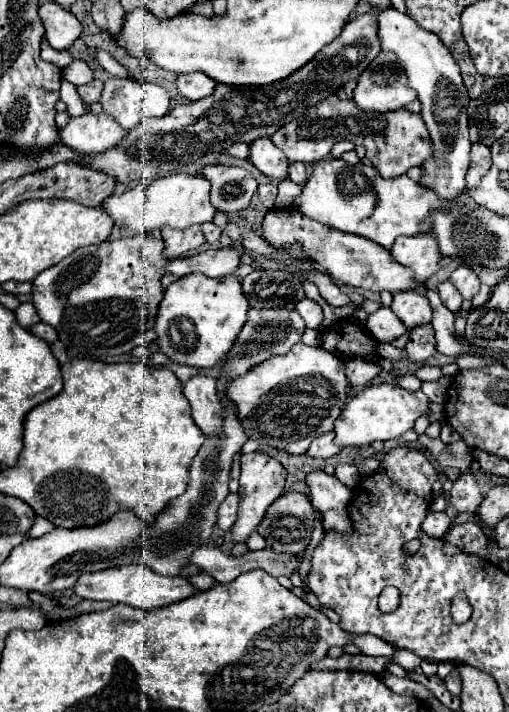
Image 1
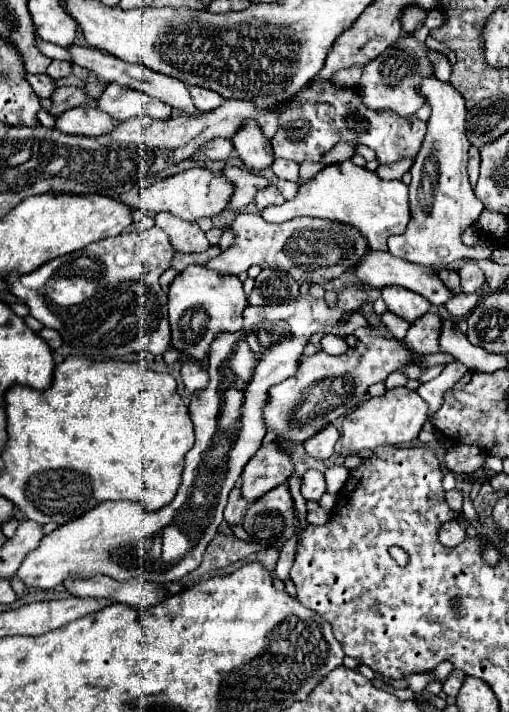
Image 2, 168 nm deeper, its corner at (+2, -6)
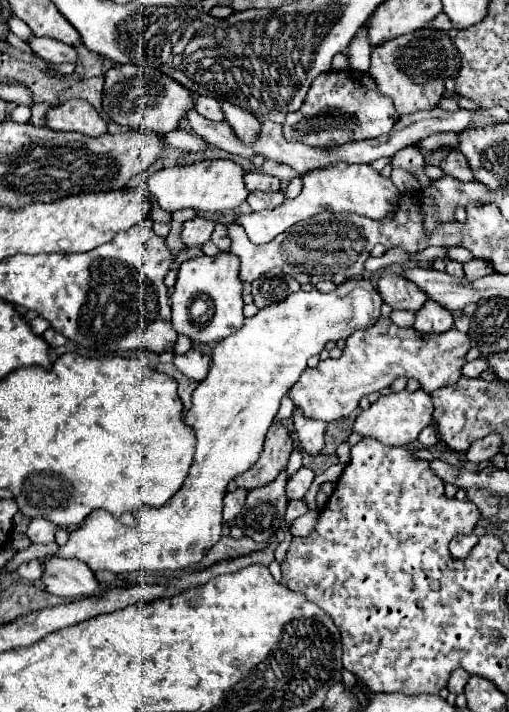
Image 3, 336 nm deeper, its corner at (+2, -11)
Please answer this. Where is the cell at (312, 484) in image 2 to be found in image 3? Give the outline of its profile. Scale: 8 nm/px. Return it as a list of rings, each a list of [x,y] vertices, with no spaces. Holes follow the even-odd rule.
[[[300,467],[292,477],[288,477],[288,483],[286,483],[288,499],[302,499],[312,479],[314,479],[314,471],[308,467]]]

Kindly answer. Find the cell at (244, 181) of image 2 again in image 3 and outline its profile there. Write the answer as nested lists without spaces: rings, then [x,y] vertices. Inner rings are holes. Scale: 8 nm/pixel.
[[[258,171],[246,173],[246,187],[248,191],[280,191],[280,179],[272,175],[264,175]]]

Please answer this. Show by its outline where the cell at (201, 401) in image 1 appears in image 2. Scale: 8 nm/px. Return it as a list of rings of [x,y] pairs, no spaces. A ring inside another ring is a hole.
[[[184,362],[182,380],[184,380],[186,396],[194,396],[196,392],[200,392],[208,386],[208,372],[198,362]]]

